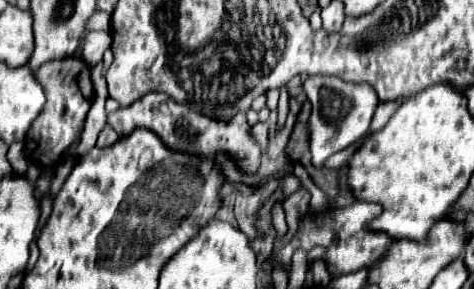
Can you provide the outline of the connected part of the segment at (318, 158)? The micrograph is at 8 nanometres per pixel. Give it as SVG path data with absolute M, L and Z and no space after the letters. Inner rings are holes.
M309 76L303 82L303 92L307 94L313 110L309 118L309 138L311 138L311 154L313 166L321 168L325 160L345 146L357 142L371 126L371 118L379 104L377 92L367 84L345 82L337 76Z

